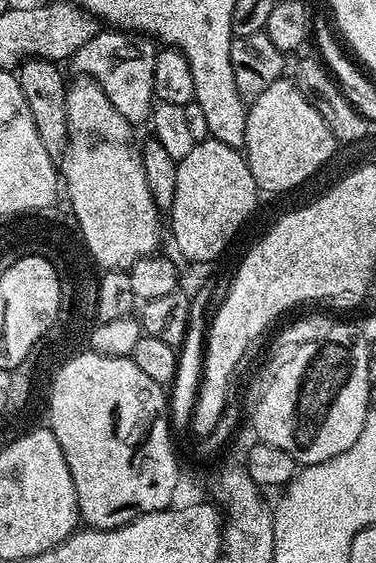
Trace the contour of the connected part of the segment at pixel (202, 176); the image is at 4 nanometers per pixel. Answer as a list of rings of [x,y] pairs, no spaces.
[[[203,139],[195,142],[192,153],[188,153],[188,157],[177,160],[176,169],[176,189],[175,189],[175,200],[172,201],[172,207],[169,209],[168,218],[170,218],[170,227],[168,223],[168,231],[174,234],[174,243],[178,246],[178,251],[186,259],[191,259],[194,263],[210,263],[230,242],[234,239],[234,234],[241,229],[246,223],[246,218],[254,211],[254,206],[258,203],[258,195],[260,196],[260,188],[258,182],[252,177],[249,165],[246,164],[245,154],[237,147],[229,147],[224,145],[220,141],[215,139]]]

